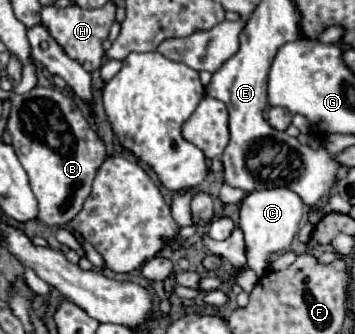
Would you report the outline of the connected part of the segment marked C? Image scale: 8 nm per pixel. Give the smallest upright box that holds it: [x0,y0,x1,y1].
[239,188,305,278]

